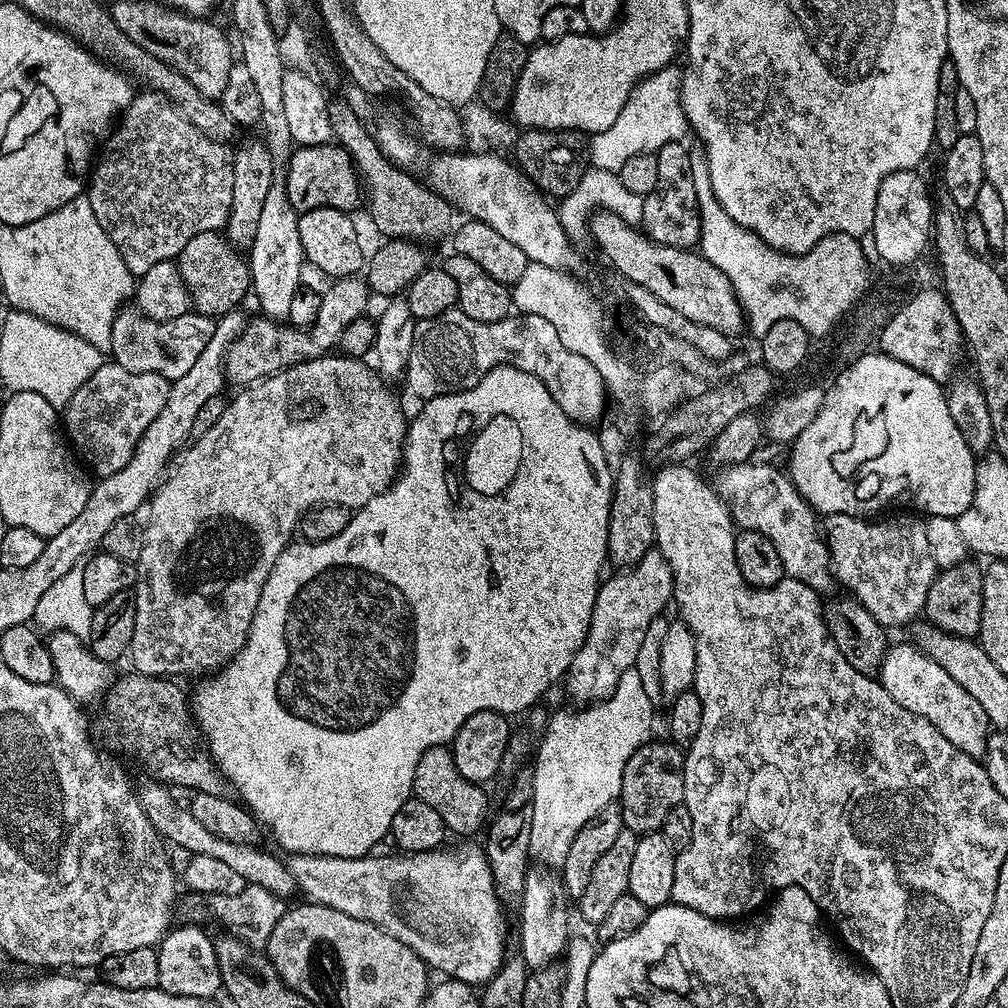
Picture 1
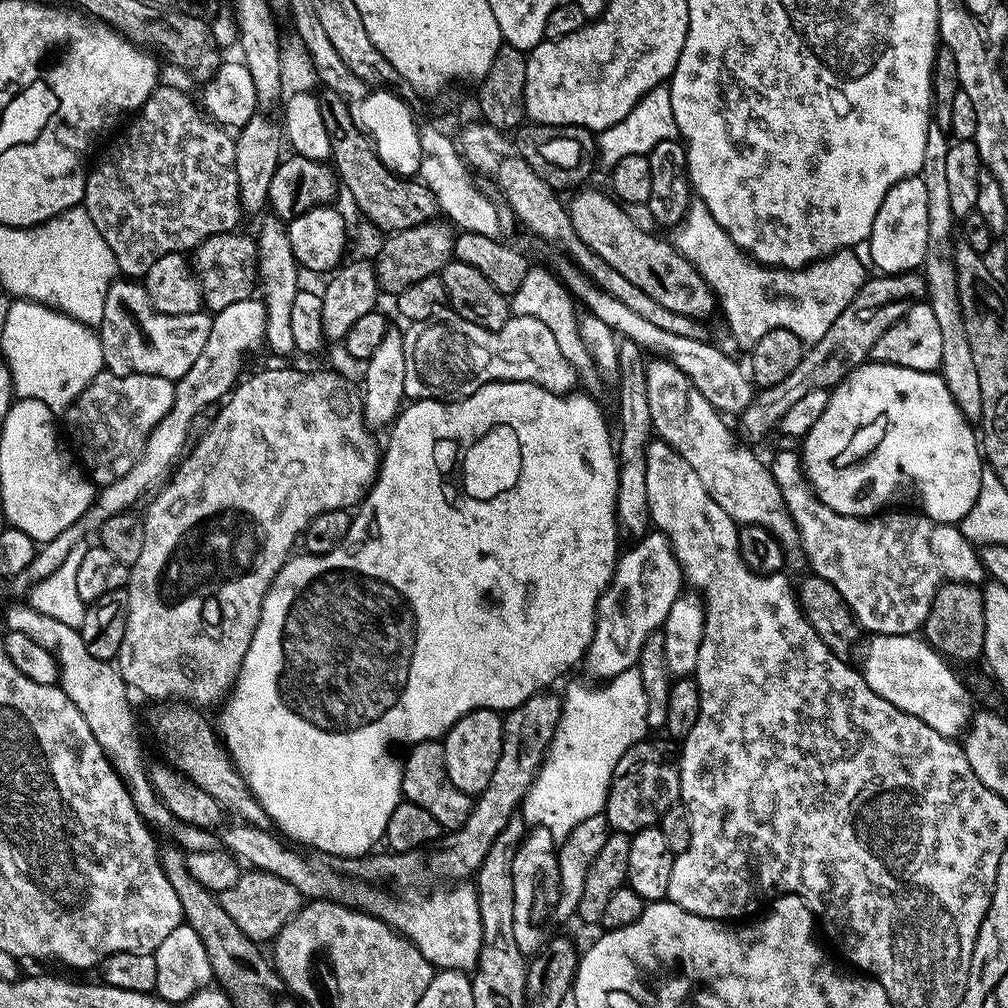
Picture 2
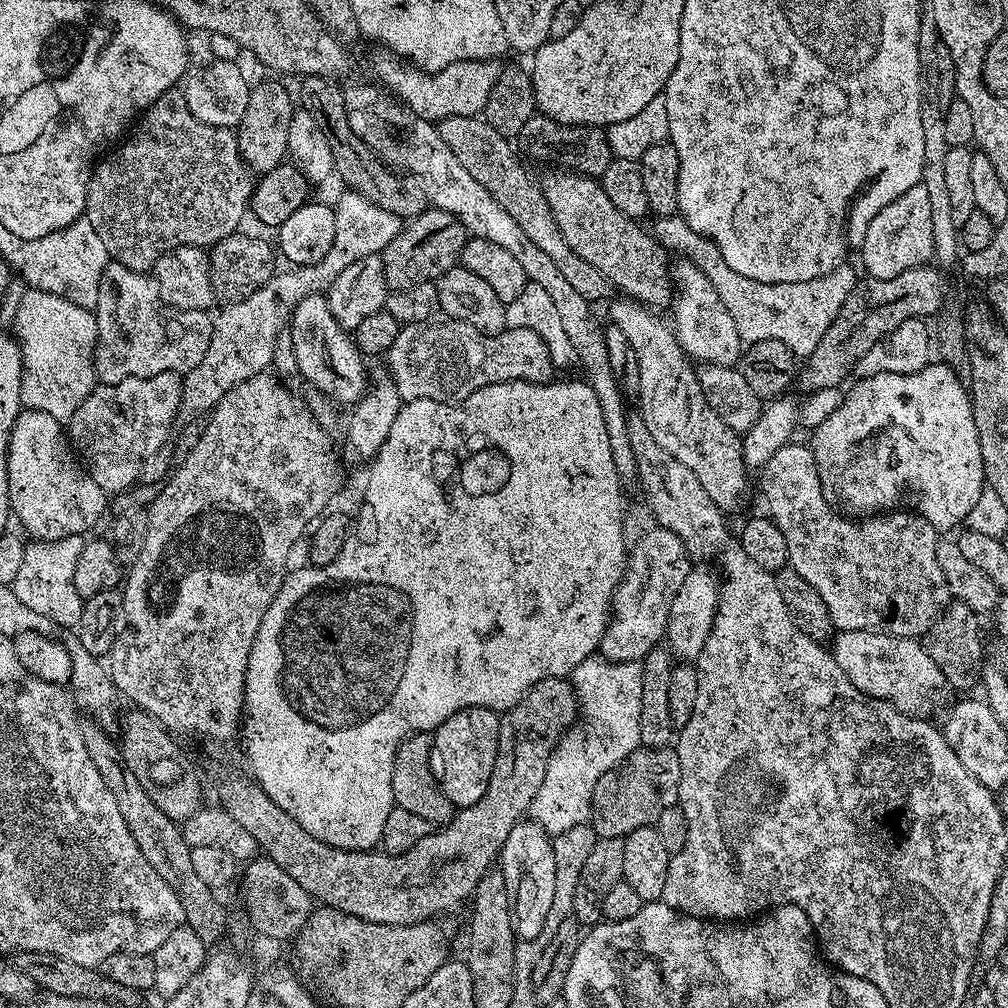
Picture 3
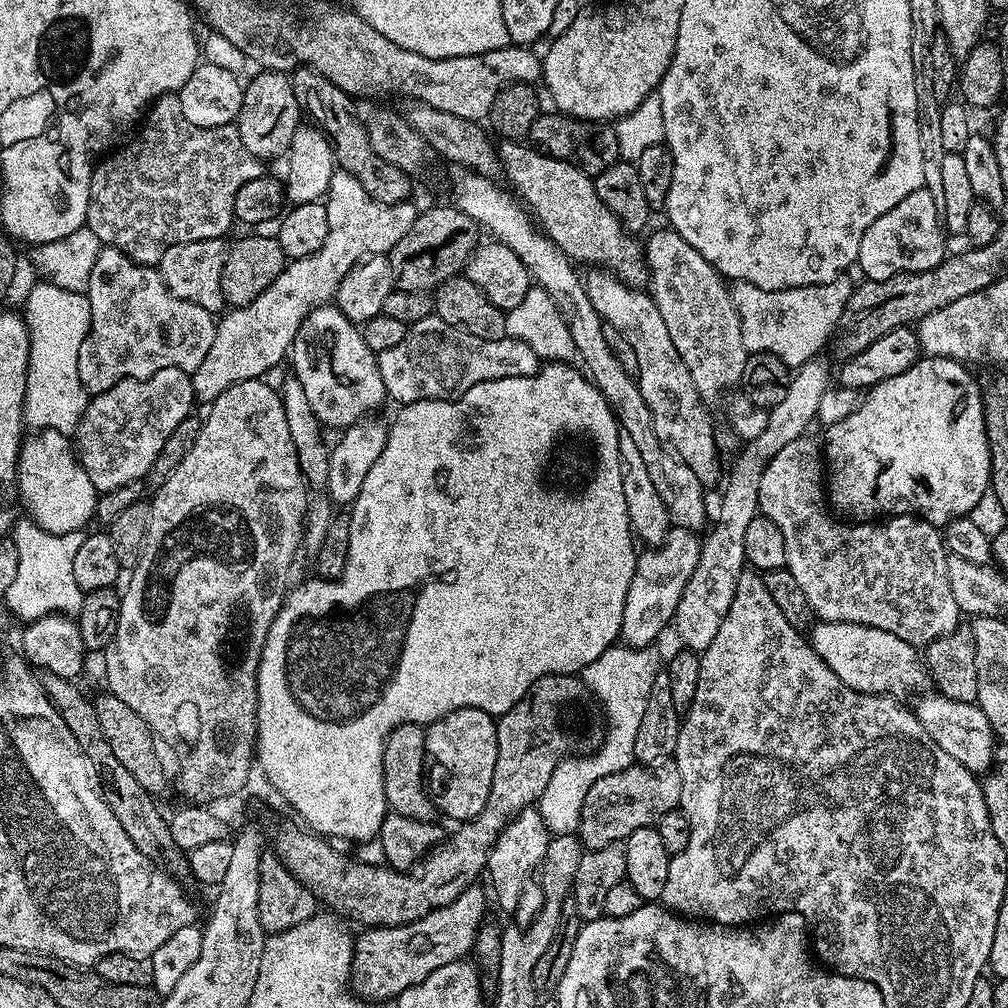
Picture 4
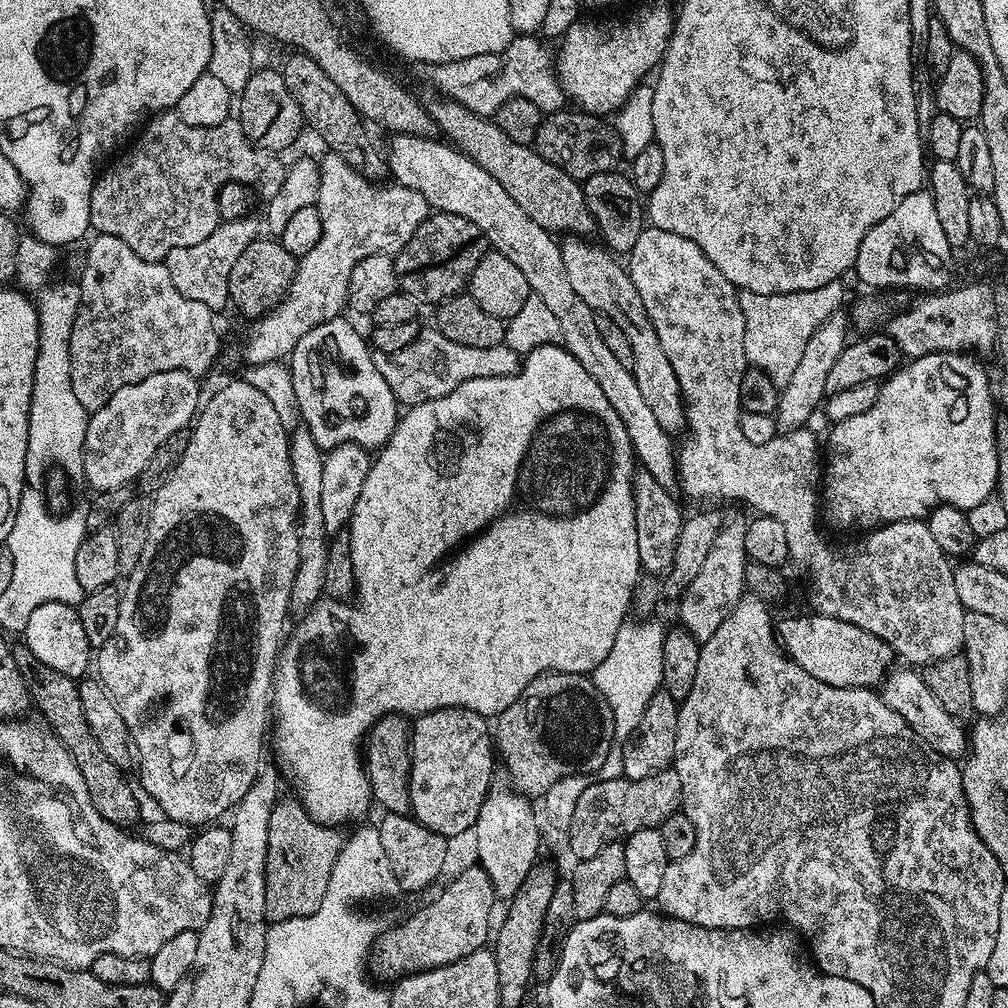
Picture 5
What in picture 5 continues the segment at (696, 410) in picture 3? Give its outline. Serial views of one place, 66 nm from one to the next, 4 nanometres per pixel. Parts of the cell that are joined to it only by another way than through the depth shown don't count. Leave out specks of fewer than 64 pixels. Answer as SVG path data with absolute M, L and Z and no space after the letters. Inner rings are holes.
M565 237L561 241L561 254L566 266L566 273L569 281L575 290L577 296L597 314L601 314L605 319L614 322L622 331L629 345L633 348L634 366L632 367L632 376L638 382L638 390L642 394L642 398L646 398L646 402L650 405L650 410L658 418L658 422L670 434L676 434L676 431L685 427L684 418L684 399L682 398L682 390L678 386L678 374L674 374L674 366L670 366L670 361L658 340L658 334L654 330L654 326L648 318L648 313L644 309L640 294L636 290L632 280L629 277L627 269L620 263L615 261L615 255L601 245L594 246L590 241L583 237Z

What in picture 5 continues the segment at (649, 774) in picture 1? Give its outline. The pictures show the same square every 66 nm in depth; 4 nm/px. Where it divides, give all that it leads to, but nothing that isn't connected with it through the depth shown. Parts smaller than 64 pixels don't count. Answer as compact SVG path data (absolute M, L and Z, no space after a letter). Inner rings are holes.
M675 770L659 772L650 778L603 778L590 782L582 794L578 794L578 806L574 806L574 818L566 829L568 848L576 855L577 861L594 858L602 846L610 846L623 841L634 830L659 828L670 814L674 814L682 804L682 782Z

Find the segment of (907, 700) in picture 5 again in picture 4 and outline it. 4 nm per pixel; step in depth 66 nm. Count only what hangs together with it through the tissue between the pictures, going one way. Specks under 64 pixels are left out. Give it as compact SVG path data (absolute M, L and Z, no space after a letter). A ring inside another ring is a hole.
M935 690L928 691L914 704L918 722L922 722L926 734L930 734L930 738L934 738L934 742L942 746L946 754L950 754L950 758L958 758L958 762L962 762L962 766L969 768L973 774L987 773L994 763L998 740L992 731L992 723L986 718L979 704L954 702Z

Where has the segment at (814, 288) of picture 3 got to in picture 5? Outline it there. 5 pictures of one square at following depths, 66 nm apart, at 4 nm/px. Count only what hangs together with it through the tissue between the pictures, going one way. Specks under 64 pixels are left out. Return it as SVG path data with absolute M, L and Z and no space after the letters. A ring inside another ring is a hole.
M839 280L826 286L818 286L818 290L802 290L790 294L754 294L741 291L739 293L742 314L745 316L745 354L753 369L760 369L777 386L790 382L799 360L806 350L806 342L810 336L830 314L841 307L846 291Z

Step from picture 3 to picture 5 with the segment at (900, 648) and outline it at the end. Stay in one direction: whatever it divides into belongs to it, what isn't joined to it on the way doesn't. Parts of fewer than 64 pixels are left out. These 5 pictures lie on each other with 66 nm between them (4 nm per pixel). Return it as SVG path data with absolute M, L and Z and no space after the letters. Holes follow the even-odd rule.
M819 614L792 616L779 621L778 639L784 655L802 666L806 674L839 688L872 688L879 685L893 667L894 653L887 640L878 638L850 622Z

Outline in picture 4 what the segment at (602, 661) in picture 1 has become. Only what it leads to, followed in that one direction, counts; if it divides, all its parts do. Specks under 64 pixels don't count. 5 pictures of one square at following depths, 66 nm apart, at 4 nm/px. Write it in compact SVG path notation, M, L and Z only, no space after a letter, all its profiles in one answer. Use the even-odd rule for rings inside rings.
M672 526L663 543L649 547L644 550L648 552L641 551L637 555L634 578L630 582L630 590L626 590L626 606L622 610L620 627L620 640L627 647L647 648L653 645L653 641L659 638L660 631L667 624L669 627L673 623L678 598L682 598L686 582L690 582L694 566L698 566L701 543L701 537L693 529Z

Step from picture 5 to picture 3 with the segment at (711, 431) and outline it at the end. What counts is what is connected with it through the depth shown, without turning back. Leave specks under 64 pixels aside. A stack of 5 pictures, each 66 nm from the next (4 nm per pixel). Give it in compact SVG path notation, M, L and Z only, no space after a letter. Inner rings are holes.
M683 258L677 259L670 271L674 289L672 329L683 351L693 361L702 364L735 365L741 357L744 345L738 338L734 318L723 305L722 298L718 297L713 283L702 270ZM788 443L766 462L759 473L760 492L764 495L767 515L782 530L788 547L788 563L826 602L833 629L842 632L887 632L889 636L923 637L928 627L950 603L946 577L938 566L936 541L938 530L912 510L893 510L867 518L849 518L836 511L822 494L818 466L808 444Z

